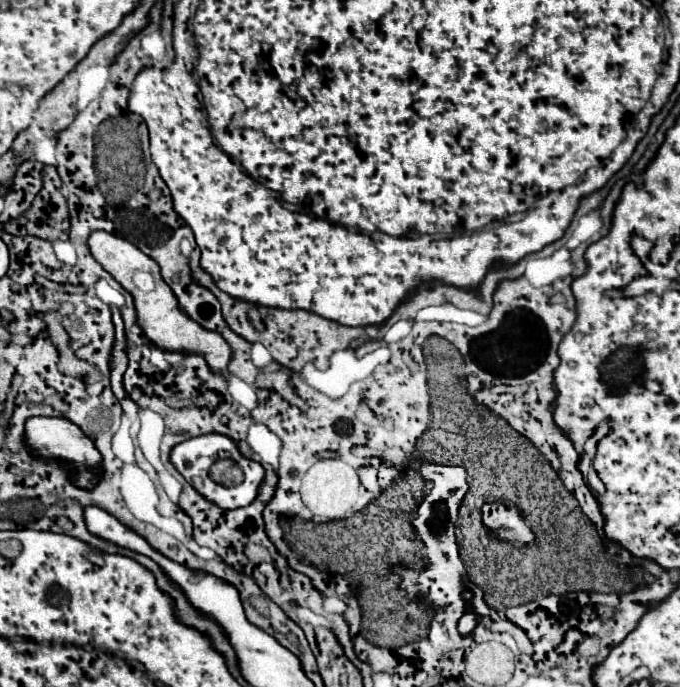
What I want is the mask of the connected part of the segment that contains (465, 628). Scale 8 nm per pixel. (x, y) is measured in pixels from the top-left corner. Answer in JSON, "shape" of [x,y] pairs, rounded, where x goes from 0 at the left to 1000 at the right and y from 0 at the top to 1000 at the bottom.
{"shape":[[[687,889],[687,892],[678,898],[678,904],[675,904],[675,921],[678,921],[678,924],[690,924],[690,921],[699,916],[701,904],[704,904],[704,898],[701,898],[699,892]]]}

